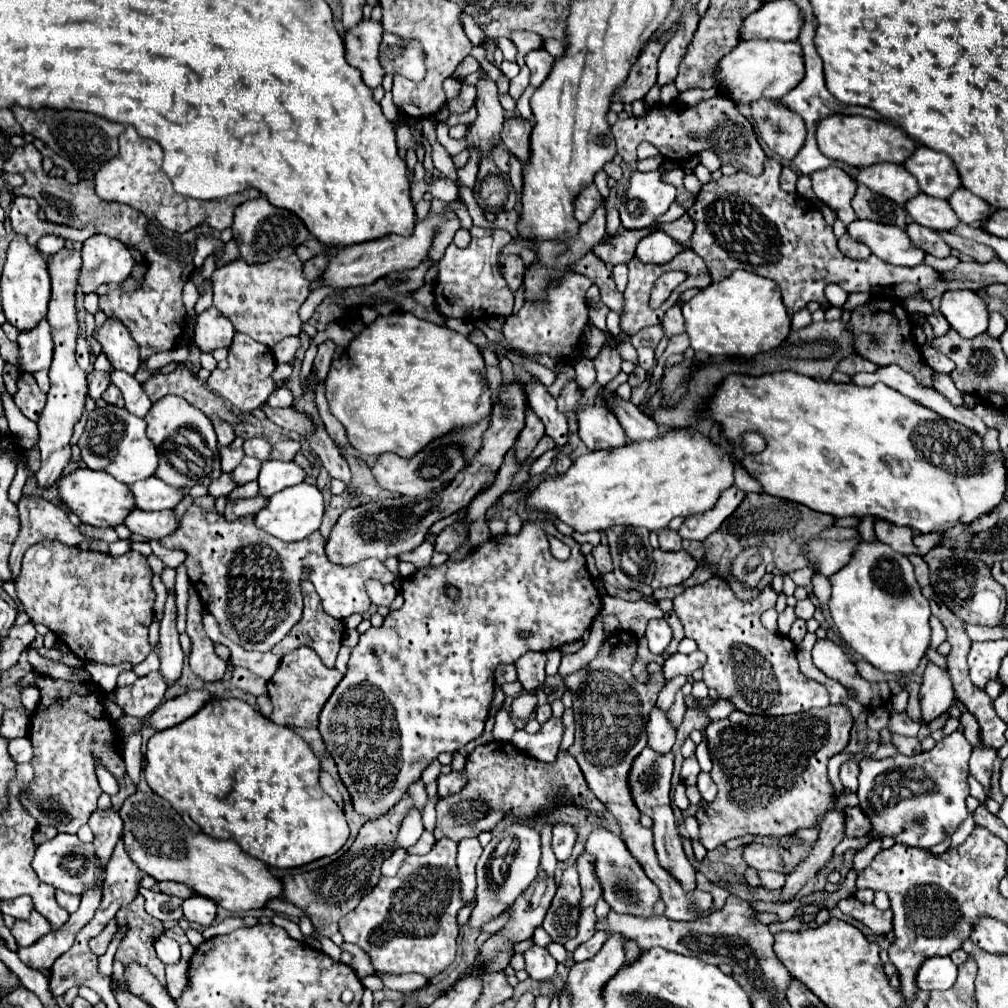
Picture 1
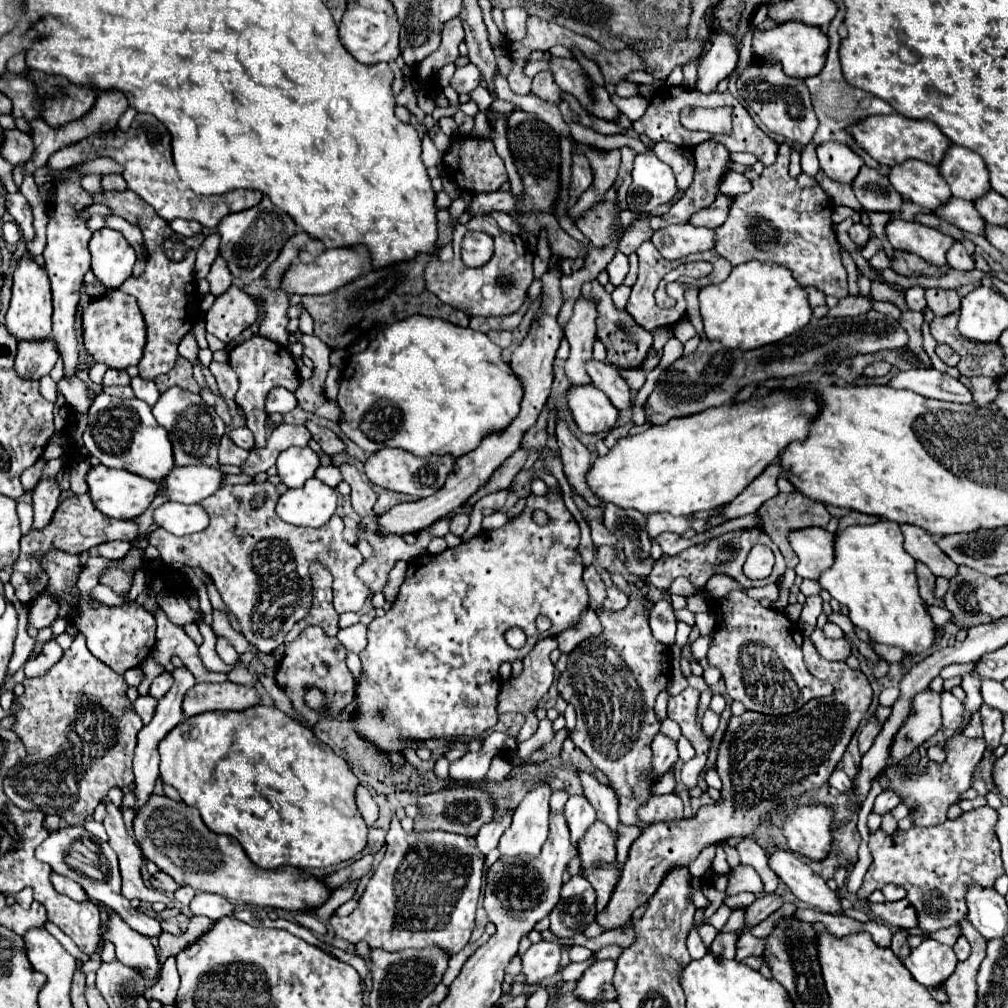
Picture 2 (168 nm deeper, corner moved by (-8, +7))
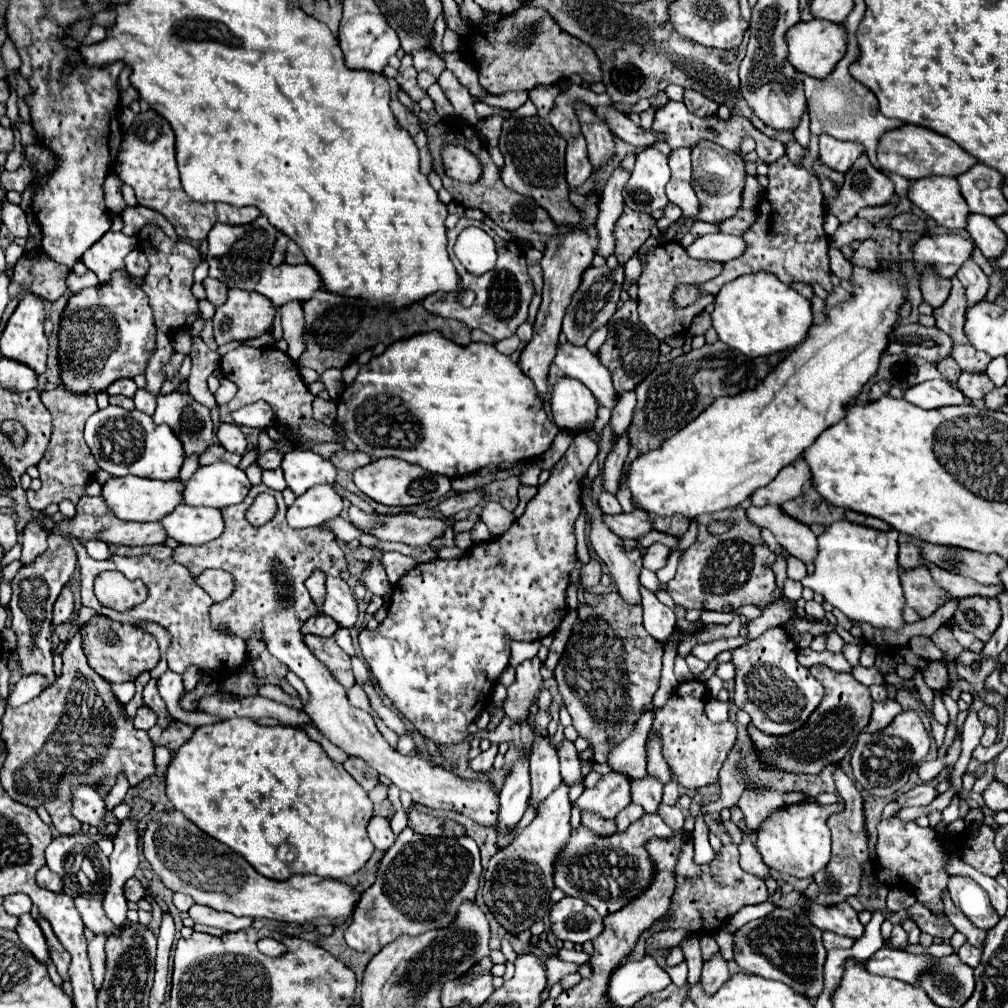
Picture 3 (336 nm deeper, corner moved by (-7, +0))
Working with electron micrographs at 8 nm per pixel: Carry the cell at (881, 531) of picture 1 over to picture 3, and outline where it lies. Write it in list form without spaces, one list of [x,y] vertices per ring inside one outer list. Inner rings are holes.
[[[928,564],[930,574],[934,576],[934,580],[946,590],[950,592],[954,598],[968,598],[968,596],[982,596],[982,598],[998,598],[998,594],[1004,590],[1002,586],[984,586],[978,584],[972,578],[964,578],[958,574],[950,574],[946,570],[940,570],[938,566]]]

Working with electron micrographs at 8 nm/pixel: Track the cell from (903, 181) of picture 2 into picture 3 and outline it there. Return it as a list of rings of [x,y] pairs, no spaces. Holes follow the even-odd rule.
[[[930,176],[912,182],[908,192],[910,202],[950,230],[966,230],[970,208],[958,188],[956,178]]]

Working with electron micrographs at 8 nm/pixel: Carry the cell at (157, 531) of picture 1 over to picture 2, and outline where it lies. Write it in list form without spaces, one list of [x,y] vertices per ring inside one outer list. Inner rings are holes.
[[[171,501],[157,507],[153,519],[159,527],[173,535],[191,535],[209,525],[209,517],[201,505],[183,505]]]

